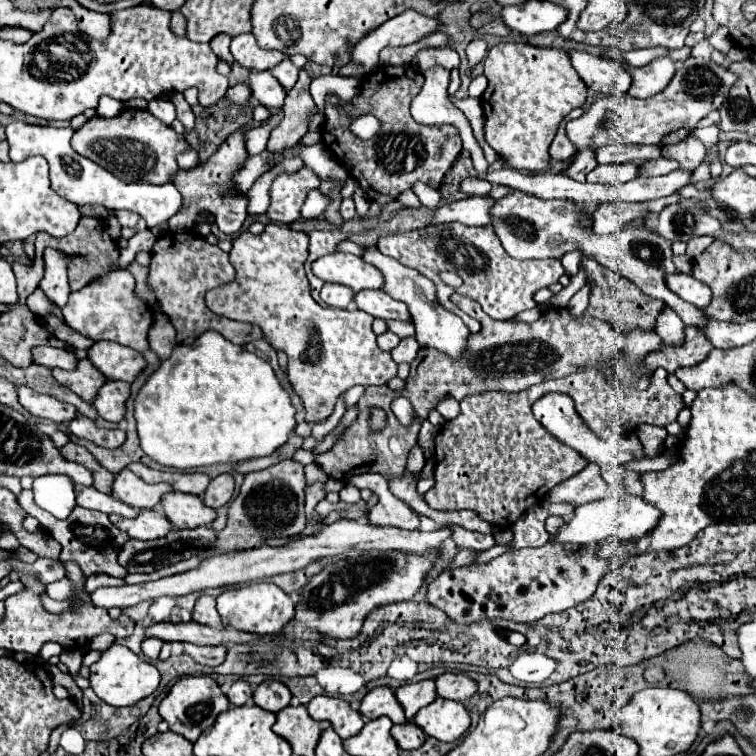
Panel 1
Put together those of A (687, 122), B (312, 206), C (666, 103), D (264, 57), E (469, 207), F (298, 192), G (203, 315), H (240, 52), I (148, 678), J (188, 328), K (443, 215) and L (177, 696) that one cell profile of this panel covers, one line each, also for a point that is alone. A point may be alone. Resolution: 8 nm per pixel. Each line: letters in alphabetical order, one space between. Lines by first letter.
A C
B
D H
E K
F
G J
I
L

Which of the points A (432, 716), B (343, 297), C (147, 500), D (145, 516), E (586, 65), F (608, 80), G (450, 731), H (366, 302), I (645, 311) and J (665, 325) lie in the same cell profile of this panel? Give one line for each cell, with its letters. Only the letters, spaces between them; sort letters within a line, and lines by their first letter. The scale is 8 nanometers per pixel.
A G
B
C
D
E F
H
I
J

